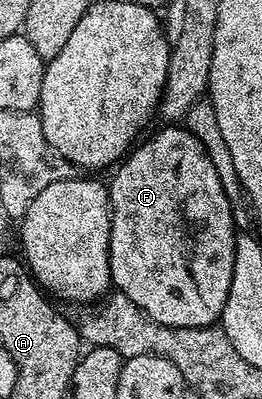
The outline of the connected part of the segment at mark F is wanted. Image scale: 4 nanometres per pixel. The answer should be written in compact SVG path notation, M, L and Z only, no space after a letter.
M163 126L160 132L155 132L143 145L132 147L128 151L125 159L114 169L115 177L109 180L109 195L111 197L111 237L109 238L109 266L111 267L111 283L118 291L124 292L125 295L133 301L135 305L141 309L149 318L153 318L153 322L161 322L161 326L173 326L174 328L209 328L212 327L220 319L222 311L225 308L225 302L229 295L229 286L233 277L234 262L234 244L237 229L235 227L234 216L231 213L229 198L225 196L225 190L222 189L221 181L217 176L217 171L213 168L213 163L209 160L209 154L206 153L205 146L192 134L186 126Z

